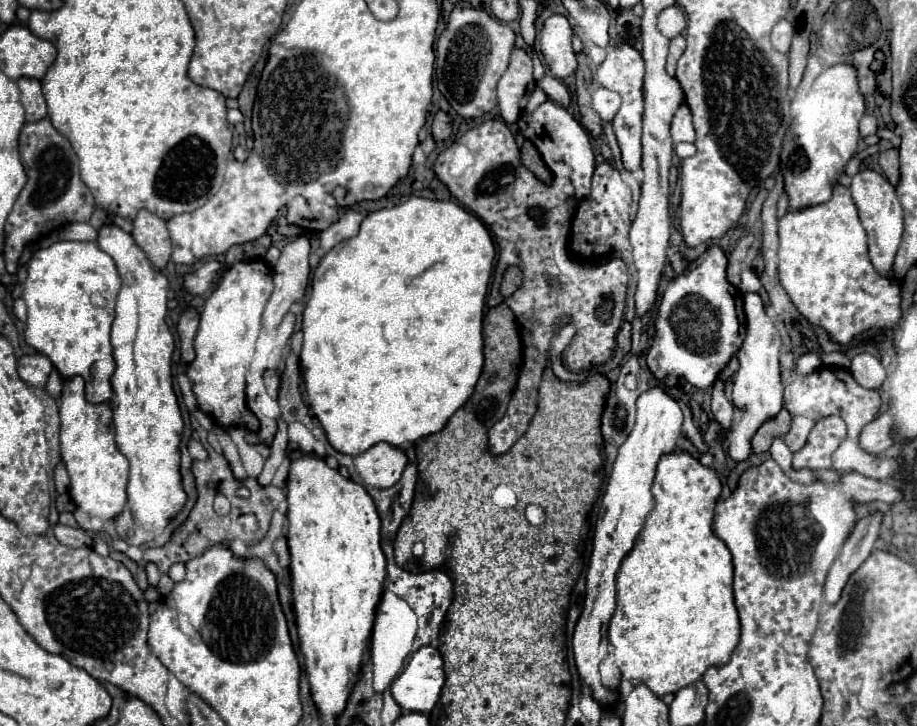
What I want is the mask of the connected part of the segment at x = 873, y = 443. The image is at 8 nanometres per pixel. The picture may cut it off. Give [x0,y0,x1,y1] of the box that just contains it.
[859,413,893,455]

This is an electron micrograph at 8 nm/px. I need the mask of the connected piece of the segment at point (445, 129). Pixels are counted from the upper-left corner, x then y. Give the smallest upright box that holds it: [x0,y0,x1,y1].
[433,111,451,141]

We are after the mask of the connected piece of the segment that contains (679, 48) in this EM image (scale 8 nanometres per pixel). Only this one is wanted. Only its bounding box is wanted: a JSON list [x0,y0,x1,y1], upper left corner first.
[667,35,685,75]

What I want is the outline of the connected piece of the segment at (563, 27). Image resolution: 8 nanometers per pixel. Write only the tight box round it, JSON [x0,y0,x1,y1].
[539,15,577,79]

